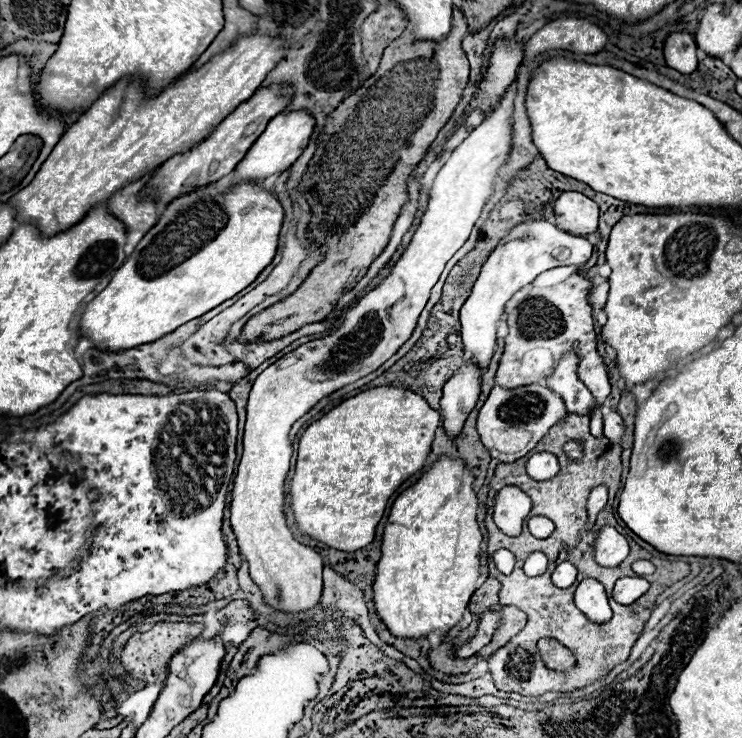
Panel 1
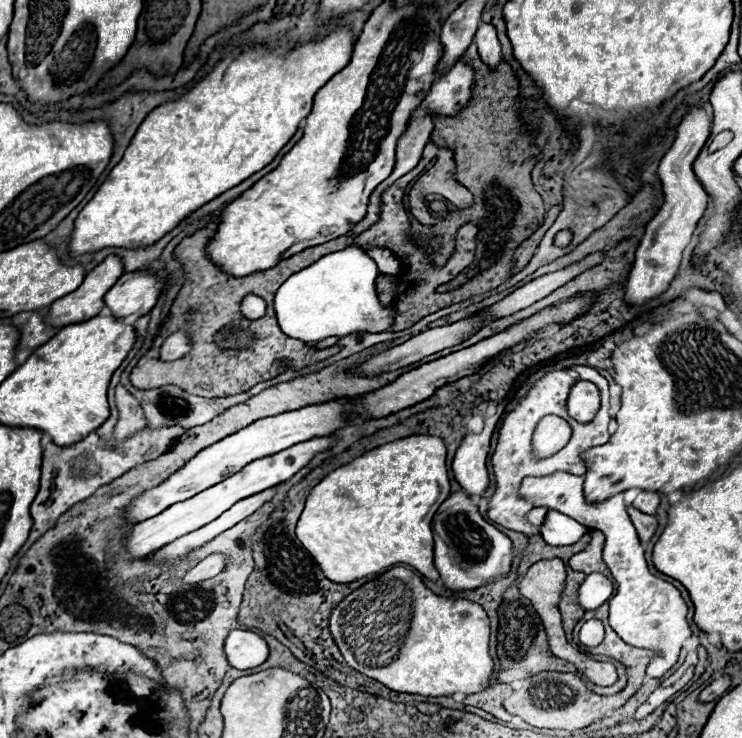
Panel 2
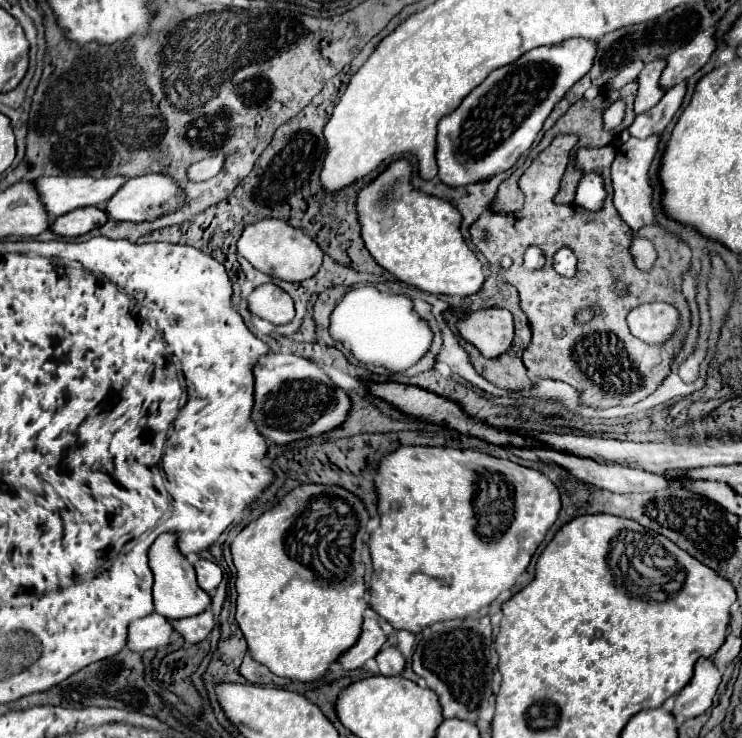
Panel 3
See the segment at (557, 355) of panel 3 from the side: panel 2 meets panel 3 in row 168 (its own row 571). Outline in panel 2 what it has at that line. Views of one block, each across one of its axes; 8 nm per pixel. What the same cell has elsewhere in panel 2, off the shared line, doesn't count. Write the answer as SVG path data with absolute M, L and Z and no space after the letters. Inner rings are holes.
M592 530L590 532L591 541L586 550L574 554L570 558L570 568L590 574L590 572L602 572L606 577L610 578L611 573L604 562L602 562L602 548L604 548L605 537L602 532ZM540 560L528 568L518 580L520 592L532 600L542 622L550 622L550 616L556 616L560 594L564 588L566 568L562 560Z

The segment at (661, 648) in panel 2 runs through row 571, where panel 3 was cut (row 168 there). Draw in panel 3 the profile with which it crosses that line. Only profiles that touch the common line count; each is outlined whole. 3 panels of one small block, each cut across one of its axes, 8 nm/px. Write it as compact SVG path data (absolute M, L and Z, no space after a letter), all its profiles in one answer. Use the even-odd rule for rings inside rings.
M650 136L646 140L630 138L616 150L616 156L610 168L612 190L614 192L614 206L620 212L620 218L632 228L640 230L646 224L654 222L654 208L652 208L652 186L648 182L648 170L654 160L658 148L658 136Z

